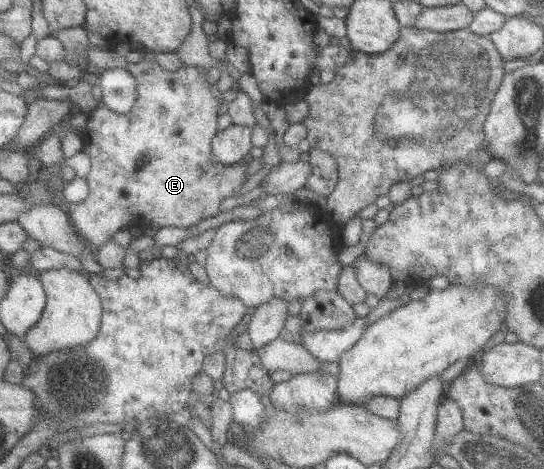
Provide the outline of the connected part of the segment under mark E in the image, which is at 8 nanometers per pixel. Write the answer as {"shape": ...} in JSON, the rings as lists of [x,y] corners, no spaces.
{"shape":[[[108,42],[106,47],[99,47],[97,45],[89,45],[90,61],[96,67],[108,70],[110,68],[123,68],[134,75],[134,78],[138,80],[138,101],[136,101],[136,107],[127,114],[116,113],[109,110],[105,105],[100,106],[92,113],[90,113],[90,122],[86,126],[86,140],[82,149],[90,155],[92,158],[92,169],[89,173],[88,183],[90,184],[90,196],[88,199],[82,201],[82,203],[76,203],[70,205],[71,220],[74,223],[77,231],[80,235],[89,242],[93,247],[99,248],[106,242],[112,240],[112,237],[123,230],[124,227],[128,227],[130,221],[142,221],[147,223],[148,221],[156,222],[160,227],[181,227],[188,228],[191,225],[197,224],[200,220],[207,217],[216,217],[220,213],[220,205],[226,197],[238,196],[237,192],[242,183],[248,178],[248,164],[244,161],[235,164],[222,163],[213,150],[214,137],[219,133],[218,119],[220,119],[220,103],[218,103],[217,93],[213,85],[209,83],[208,74],[209,71],[206,68],[185,66],[182,70],[166,70],[162,69],[160,63],[156,63],[154,59],[155,52],[148,52],[146,57],[139,60],[134,57],[124,57],[113,49],[113,43]]]}

